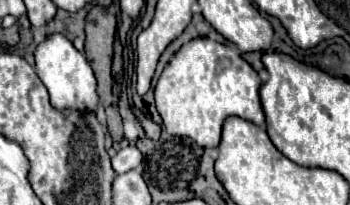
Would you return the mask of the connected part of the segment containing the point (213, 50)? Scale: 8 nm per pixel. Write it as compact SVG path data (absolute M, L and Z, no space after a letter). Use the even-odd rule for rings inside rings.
M196 37L184 43L164 67L154 87L156 109L170 135L190 137L200 147L218 147L222 123L230 115L264 125L264 111L258 97L260 85L260 77L238 51L208 37Z

